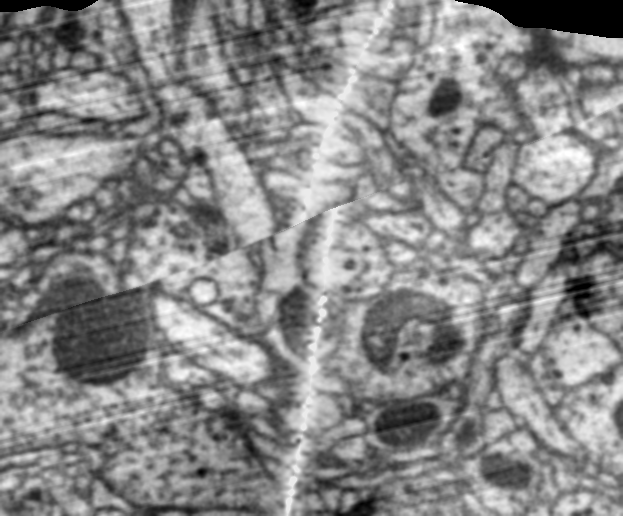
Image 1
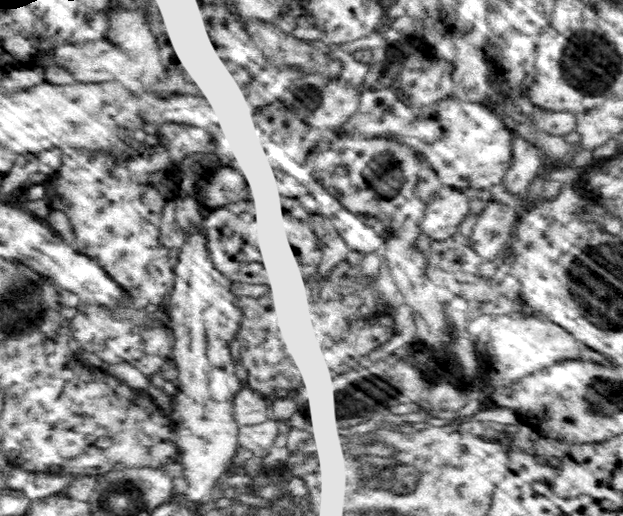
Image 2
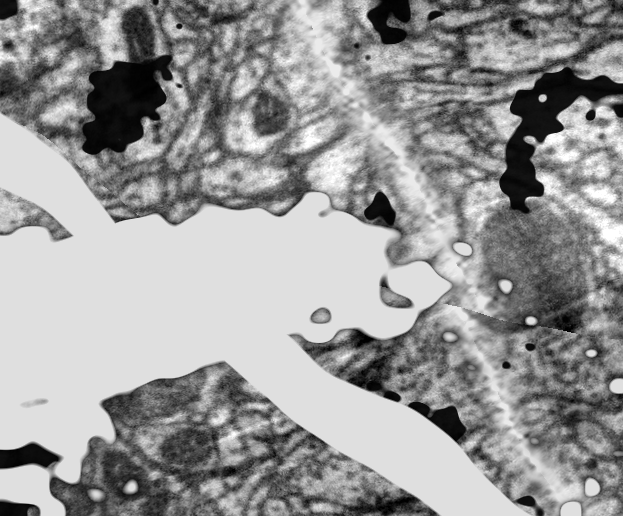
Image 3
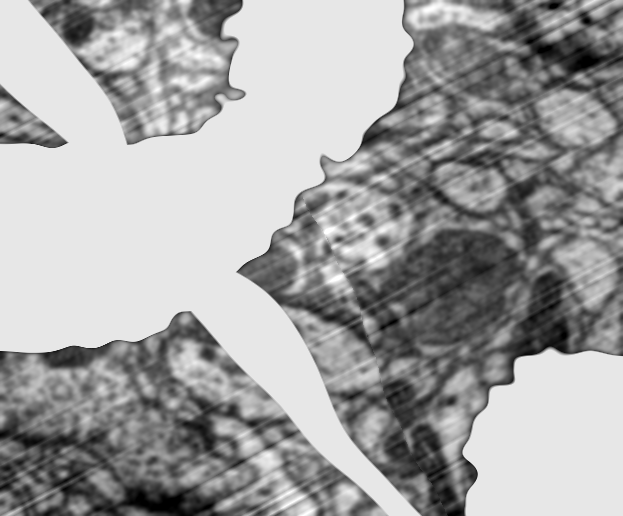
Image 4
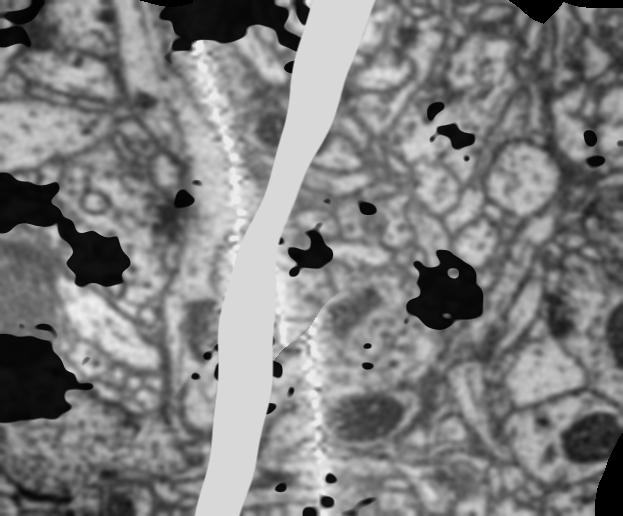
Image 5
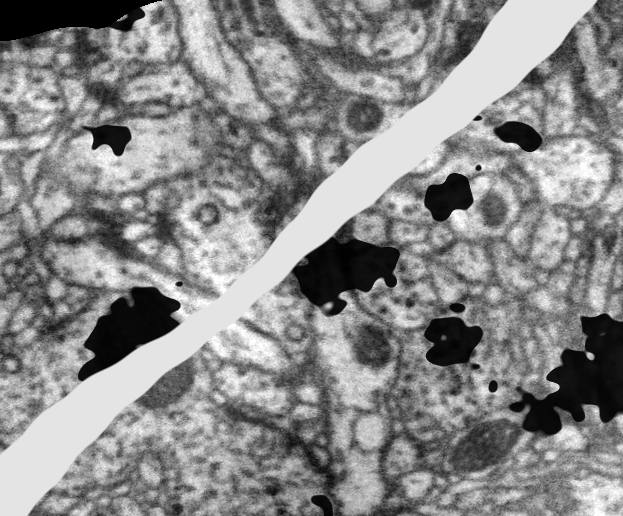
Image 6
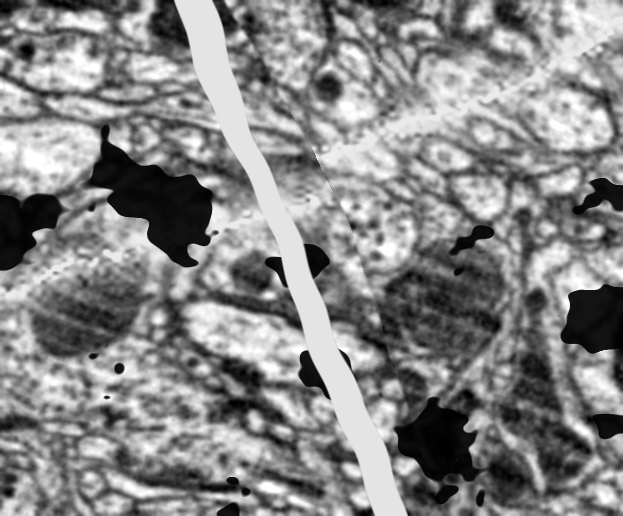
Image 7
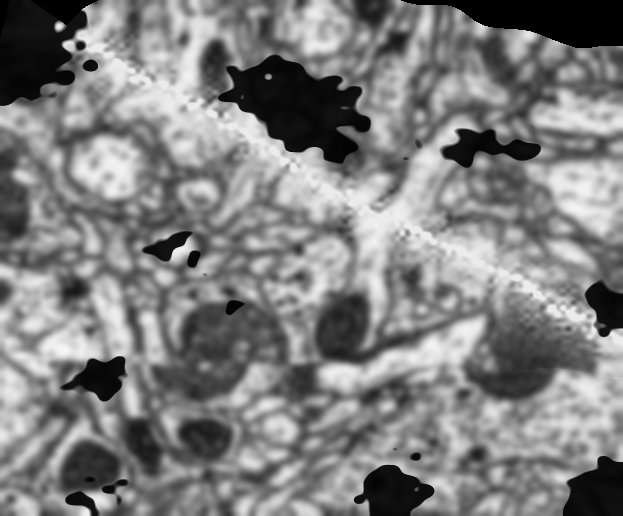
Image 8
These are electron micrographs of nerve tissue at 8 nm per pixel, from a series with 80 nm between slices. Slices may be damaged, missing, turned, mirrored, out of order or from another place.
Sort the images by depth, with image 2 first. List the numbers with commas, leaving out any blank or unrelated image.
2, 6, 5, 1, 8, 3, 7, 4

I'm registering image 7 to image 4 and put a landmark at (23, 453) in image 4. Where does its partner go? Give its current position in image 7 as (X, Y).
(32, 430)

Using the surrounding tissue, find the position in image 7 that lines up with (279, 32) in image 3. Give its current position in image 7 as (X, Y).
(316, 8)

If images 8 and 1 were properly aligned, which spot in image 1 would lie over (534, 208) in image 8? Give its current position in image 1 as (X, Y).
(115, 196)

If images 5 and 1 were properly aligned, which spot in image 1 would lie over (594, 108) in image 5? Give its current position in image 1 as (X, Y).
(568, 96)

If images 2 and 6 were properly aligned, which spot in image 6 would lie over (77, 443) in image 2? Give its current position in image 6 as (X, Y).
(233, 491)

